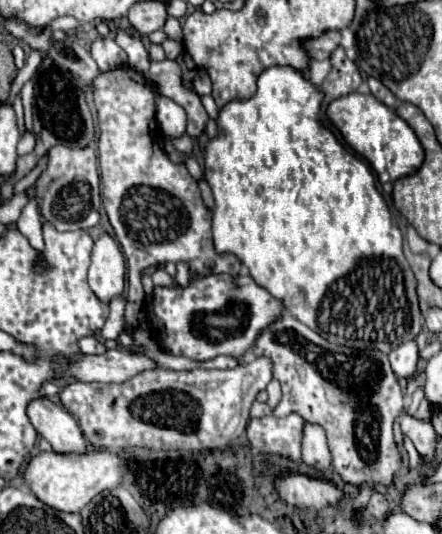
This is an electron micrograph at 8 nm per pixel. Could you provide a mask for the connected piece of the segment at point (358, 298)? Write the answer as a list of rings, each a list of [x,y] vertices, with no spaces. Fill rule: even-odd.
[[[270,67],[258,77],[258,91],[248,101],[230,101],[218,117],[218,137],[206,145],[204,161],[206,171],[204,177],[214,193],[214,211],[212,211],[212,235],[214,235],[214,249],[218,253],[232,253],[240,259],[242,265],[248,267],[250,277],[274,295],[284,309],[294,315],[298,321],[308,325],[312,331],[322,335],[330,343],[338,343],[342,347],[354,349],[378,349],[382,353],[390,353],[394,347],[412,341],[418,337],[422,329],[422,315],[418,309],[418,293],[416,293],[416,277],[402,253],[402,233],[394,225],[388,205],[384,203],[382,195],[376,189],[374,175],[370,167],[348,153],[338,139],[318,123],[318,111],[322,103],[322,93],[310,81],[302,77],[302,73],[294,71],[292,67]]]

